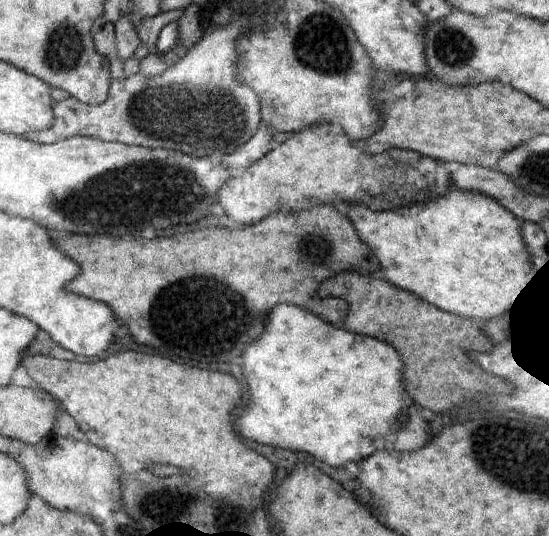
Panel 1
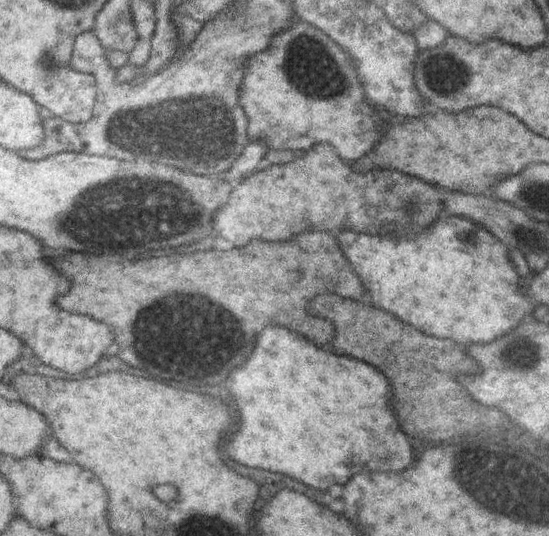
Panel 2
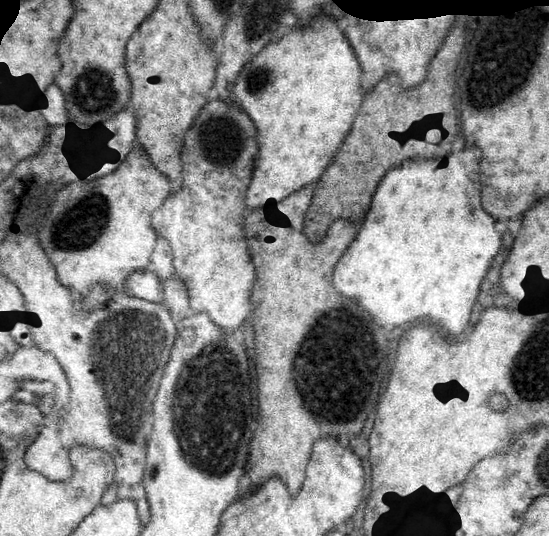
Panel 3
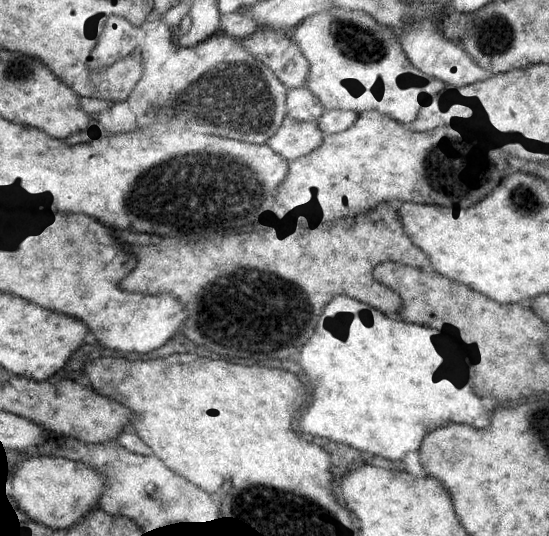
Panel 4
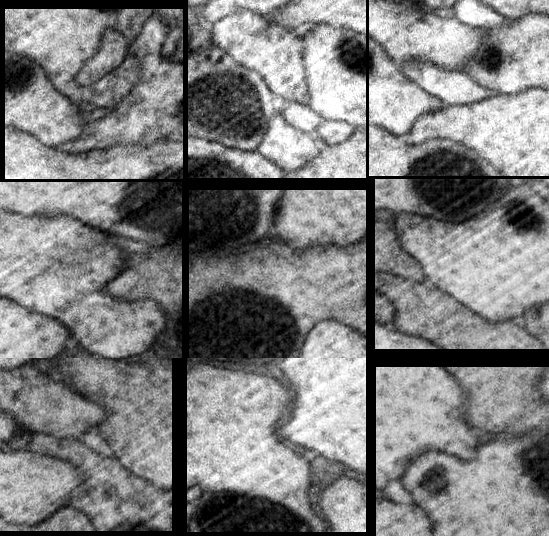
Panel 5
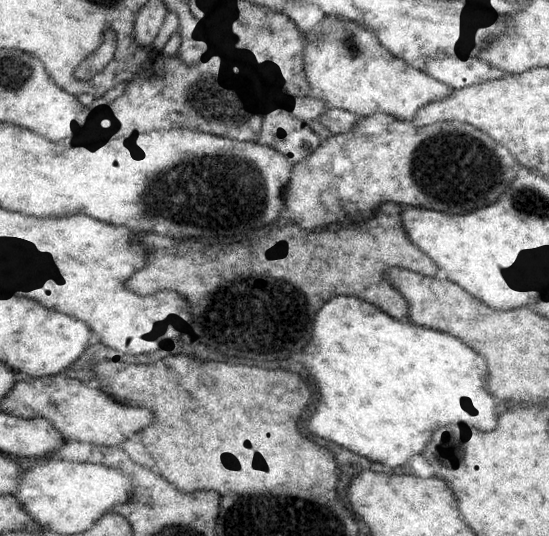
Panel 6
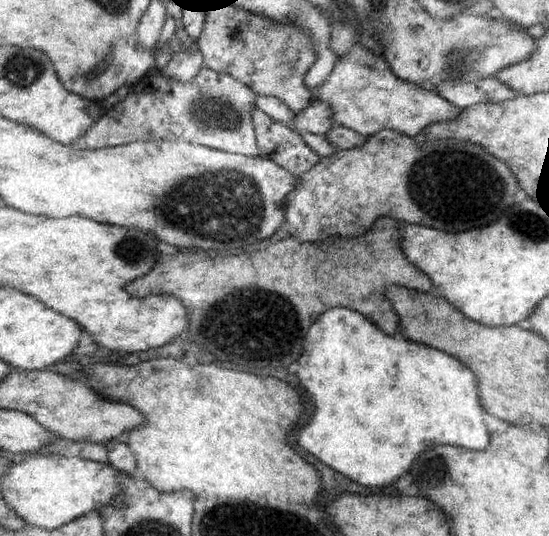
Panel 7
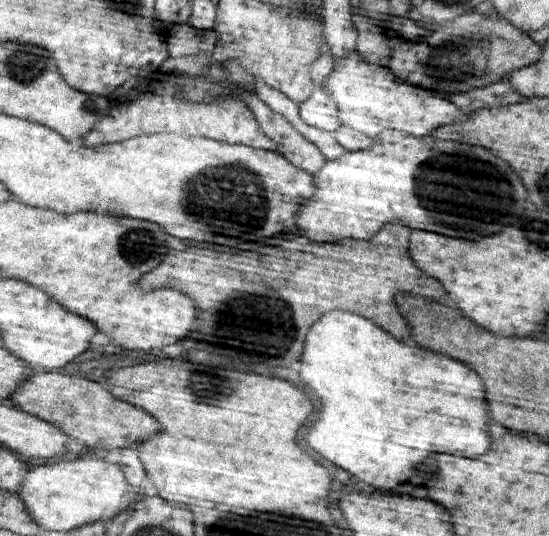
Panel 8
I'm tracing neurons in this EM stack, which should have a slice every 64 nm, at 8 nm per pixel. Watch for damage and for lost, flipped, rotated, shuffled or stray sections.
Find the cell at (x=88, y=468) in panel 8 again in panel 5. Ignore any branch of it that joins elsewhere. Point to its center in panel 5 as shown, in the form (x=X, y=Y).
(x=24, y=487)

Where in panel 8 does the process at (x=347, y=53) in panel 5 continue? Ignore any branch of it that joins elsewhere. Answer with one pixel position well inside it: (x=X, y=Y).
(x=371, y=99)

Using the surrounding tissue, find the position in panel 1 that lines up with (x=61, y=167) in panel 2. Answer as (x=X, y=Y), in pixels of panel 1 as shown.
(x=80, y=151)

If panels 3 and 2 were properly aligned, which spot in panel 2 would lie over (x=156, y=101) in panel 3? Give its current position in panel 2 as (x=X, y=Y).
(x=450, y=141)

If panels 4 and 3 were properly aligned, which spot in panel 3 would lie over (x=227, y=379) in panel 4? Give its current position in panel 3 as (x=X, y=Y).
(x=402, y=391)

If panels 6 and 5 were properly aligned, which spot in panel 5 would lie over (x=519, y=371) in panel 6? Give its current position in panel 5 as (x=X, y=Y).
(x=511, y=404)

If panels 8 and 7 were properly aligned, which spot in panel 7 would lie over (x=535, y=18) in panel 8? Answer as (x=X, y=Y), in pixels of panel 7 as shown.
(x=539, y=15)

